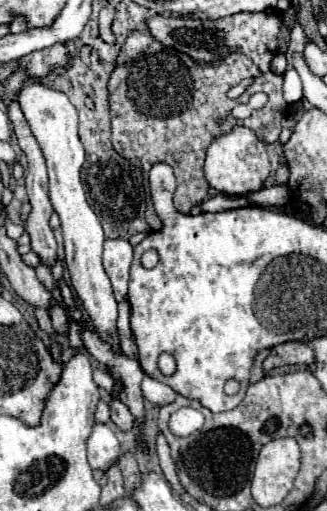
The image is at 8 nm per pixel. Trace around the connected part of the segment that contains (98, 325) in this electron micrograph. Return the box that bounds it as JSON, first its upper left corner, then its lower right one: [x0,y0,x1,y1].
[18,80,120,350]

